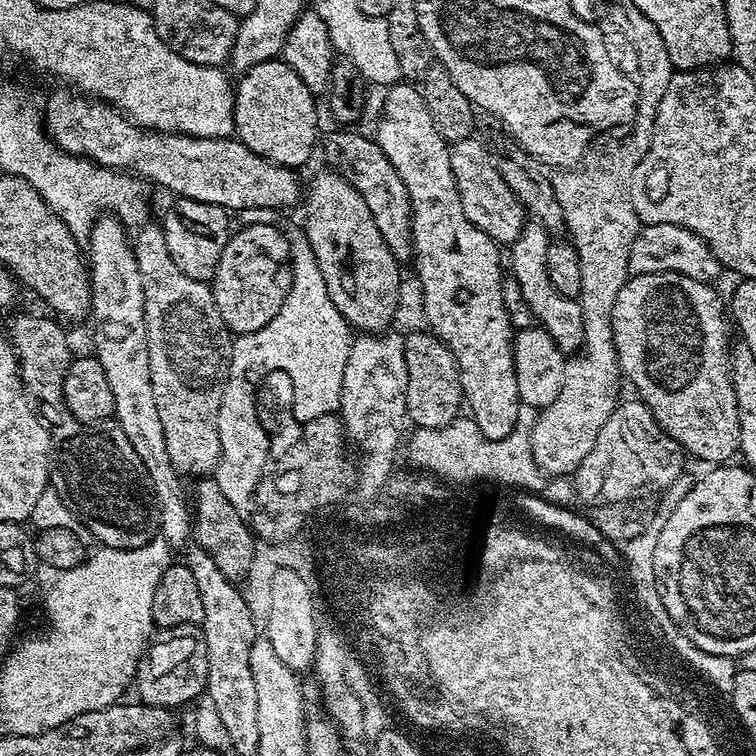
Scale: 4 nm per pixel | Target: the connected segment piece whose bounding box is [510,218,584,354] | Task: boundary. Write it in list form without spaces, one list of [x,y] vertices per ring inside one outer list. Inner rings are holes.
[[[529,219],[516,241],[510,246],[512,252],[510,274],[518,278],[518,286],[522,286],[522,295],[526,297],[526,302],[530,302],[530,310],[536,316],[539,327],[549,332],[550,338],[557,343],[563,353],[572,354],[584,343],[584,319],[579,299],[554,290],[546,274],[546,250],[549,243],[550,233],[540,225],[539,220]]]

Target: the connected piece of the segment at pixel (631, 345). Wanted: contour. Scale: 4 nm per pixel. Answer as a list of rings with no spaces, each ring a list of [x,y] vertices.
[[[655,272],[654,274],[642,274],[641,276],[632,274],[629,275],[627,282],[622,286],[622,290],[618,290],[618,298],[614,298],[614,310],[612,311],[612,329],[614,330],[614,342],[616,343],[616,353],[620,359],[620,371],[626,377],[627,383],[628,380],[637,388],[639,399],[643,400],[645,404],[651,408],[652,413],[656,415],[656,421],[659,422],[662,427],[671,434],[676,441],[681,444],[681,447],[684,449],[685,453],[689,457],[697,456],[700,460],[709,460],[709,465],[720,466],[725,462],[728,462],[728,459],[733,455],[734,457],[740,451],[740,423],[738,422],[738,402],[734,396],[734,386],[732,385],[732,369],[730,367],[730,339],[728,340],[728,324],[730,328],[730,320],[726,315],[726,304],[720,301],[720,296],[715,292],[715,287],[712,284],[703,284],[701,280],[695,280],[694,278],[686,278],[686,274],[678,274],[677,272]]]

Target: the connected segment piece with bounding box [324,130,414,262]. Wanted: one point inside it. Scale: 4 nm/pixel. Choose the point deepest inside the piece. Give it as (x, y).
(359, 158)

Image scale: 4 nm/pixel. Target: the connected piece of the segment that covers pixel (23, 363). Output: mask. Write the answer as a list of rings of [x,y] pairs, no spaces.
[[[24,312],[13,318],[10,339],[20,362],[20,377],[24,379],[25,388],[41,405],[44,403],[48,408],[60,410],[64,408],[64,379],[74,359],[74,351],[68,345],[68,336],[59,324],[61,321],[53,319]]]

